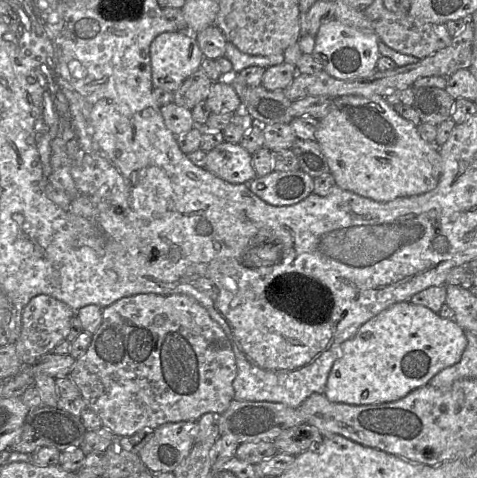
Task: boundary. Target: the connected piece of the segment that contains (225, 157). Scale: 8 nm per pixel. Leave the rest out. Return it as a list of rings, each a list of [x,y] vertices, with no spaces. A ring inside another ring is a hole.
[[[222,142],[206,152],[205,169],[231,184],[248,184],[256,178],[251,155],[239,143]]]

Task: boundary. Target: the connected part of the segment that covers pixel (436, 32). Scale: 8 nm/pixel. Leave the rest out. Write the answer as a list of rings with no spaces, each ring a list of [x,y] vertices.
[[[384,8],[374,23],[374,31],[387,46],[402,54],[426,58],[446,48],[452,41],[445,24],[433,24]]]

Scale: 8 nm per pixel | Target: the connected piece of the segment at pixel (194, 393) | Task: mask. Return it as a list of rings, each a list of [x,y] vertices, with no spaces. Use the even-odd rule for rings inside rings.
[[[142,293],[122,298],[113,304],[102,308],[102,322],[92,335],[89,347],[84,355],[76,360],[69,377],[78,387],[87,408],[95,412],[104,427],[109,429],[116,438],[132,436],[142,429],[156,429],[169,422],[194,421],[206,413],[224,414],[230,402],[234,399],[233,381],[237,375],[237,365],[232,345],[220,325],[214,321],[204,306],[194,298],[184,294],[159,295]]]

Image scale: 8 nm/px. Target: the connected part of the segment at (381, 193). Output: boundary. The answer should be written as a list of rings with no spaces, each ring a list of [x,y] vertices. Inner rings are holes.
[[[380,95],[341,96],[333,99],[329,112],[319,120],[315,140],[326,157],[335,184],[343,190],[379,202],[419,196],[435,189],[442,174],[442,159],[435,144],[421,138],[417,126],[401,117]]]

